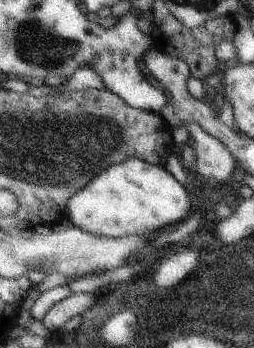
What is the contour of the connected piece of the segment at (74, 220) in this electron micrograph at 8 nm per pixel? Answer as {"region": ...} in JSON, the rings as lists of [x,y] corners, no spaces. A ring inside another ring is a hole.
{"region":[[[127,158],[98,174],[69,198],[68,226],[95,236],[123,238],[129,234],[153,234],[188,219],[193,213],[188,190],[167,168],[141,158]]]}

